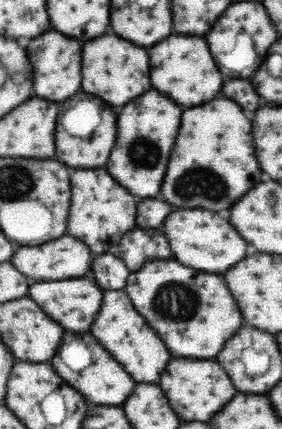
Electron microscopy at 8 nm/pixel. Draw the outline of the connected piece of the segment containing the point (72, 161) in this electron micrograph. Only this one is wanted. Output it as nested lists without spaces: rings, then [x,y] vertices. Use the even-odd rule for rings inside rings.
[[[81,91],[77,93],[74,100],[66,103],[67,107],[61,107],[61,113],[70,109],[79,101],[79,99],[93,99],[95,103],[99,103],[101,111],[101,125],[97,127],[97,131],[89,137],[89,139],[81,139],[81,137],[73,137],[69,135],[69,131],[57,123],[57,157],[61,161],[65,161],[69,167],[89,167],[95,169],[91,165],[105,165],[111,151],[116,147],[117,141],[117,113],[115,107],[107,105],[105,101],[101,101],[99,97]]]

